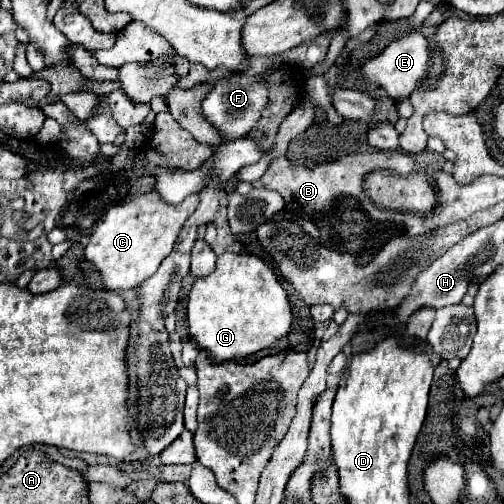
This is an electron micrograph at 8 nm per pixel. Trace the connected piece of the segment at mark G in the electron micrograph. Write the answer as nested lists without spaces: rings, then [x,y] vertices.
[[[222,253],[218,255],[216,269],[206,277],[198,277],[192,285],[186,305],[186,321],[190,337],[198,343],[198,347],[204,349],[214,363],[224,363],[252,355],[266,349],[276,339],[286,337],[292,325],[292,309],[276,273],[260,257],[250,253]]]

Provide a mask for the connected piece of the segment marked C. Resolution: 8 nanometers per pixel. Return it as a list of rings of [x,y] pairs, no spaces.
[[[144,193],[108,209],[84,247],[84,257],[102,275],[106,289],[136,289],[146,281],[172,251],[184,221],[196,211],[198,195],[190,195],[178,205],[164,203],[156,193]]]

